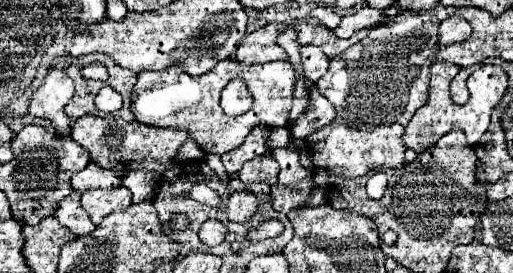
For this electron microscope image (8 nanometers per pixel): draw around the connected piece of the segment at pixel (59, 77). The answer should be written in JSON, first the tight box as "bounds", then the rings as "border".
{"bounds":[29,68,73,136],"border":[[[51,68],[43,84],[31,94],[29,114],[53,120],[57,134],[67,136],[71,120],[65,116],[63,106],[69,102],[71,96],[73,96],[73,80],[67,76],[65,70]]]}

